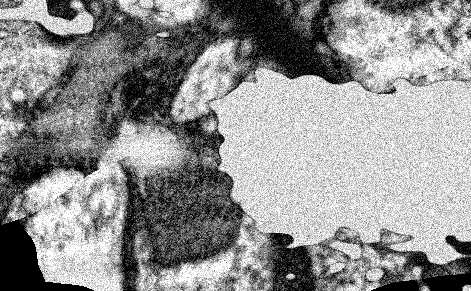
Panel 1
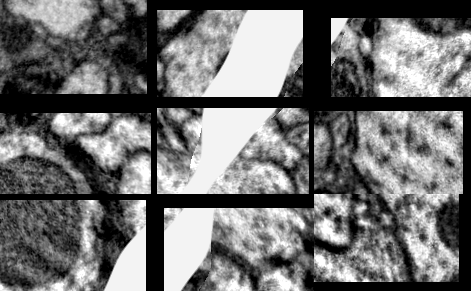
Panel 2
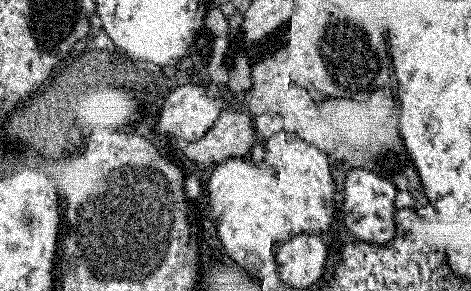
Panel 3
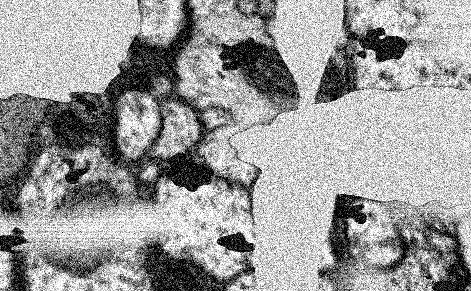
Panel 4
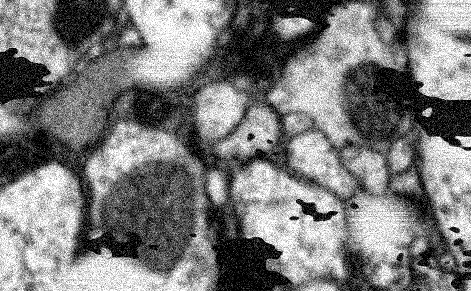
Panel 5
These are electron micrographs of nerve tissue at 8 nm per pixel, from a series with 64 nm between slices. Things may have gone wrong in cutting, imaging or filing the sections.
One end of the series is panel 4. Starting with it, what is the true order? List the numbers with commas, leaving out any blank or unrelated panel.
4, 5, 3, 1, 2

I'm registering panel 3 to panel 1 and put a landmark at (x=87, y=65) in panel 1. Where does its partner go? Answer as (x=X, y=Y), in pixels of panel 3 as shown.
(x=68, y=78)

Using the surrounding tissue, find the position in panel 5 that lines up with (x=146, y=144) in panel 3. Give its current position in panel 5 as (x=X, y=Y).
(x=169, y=142)

